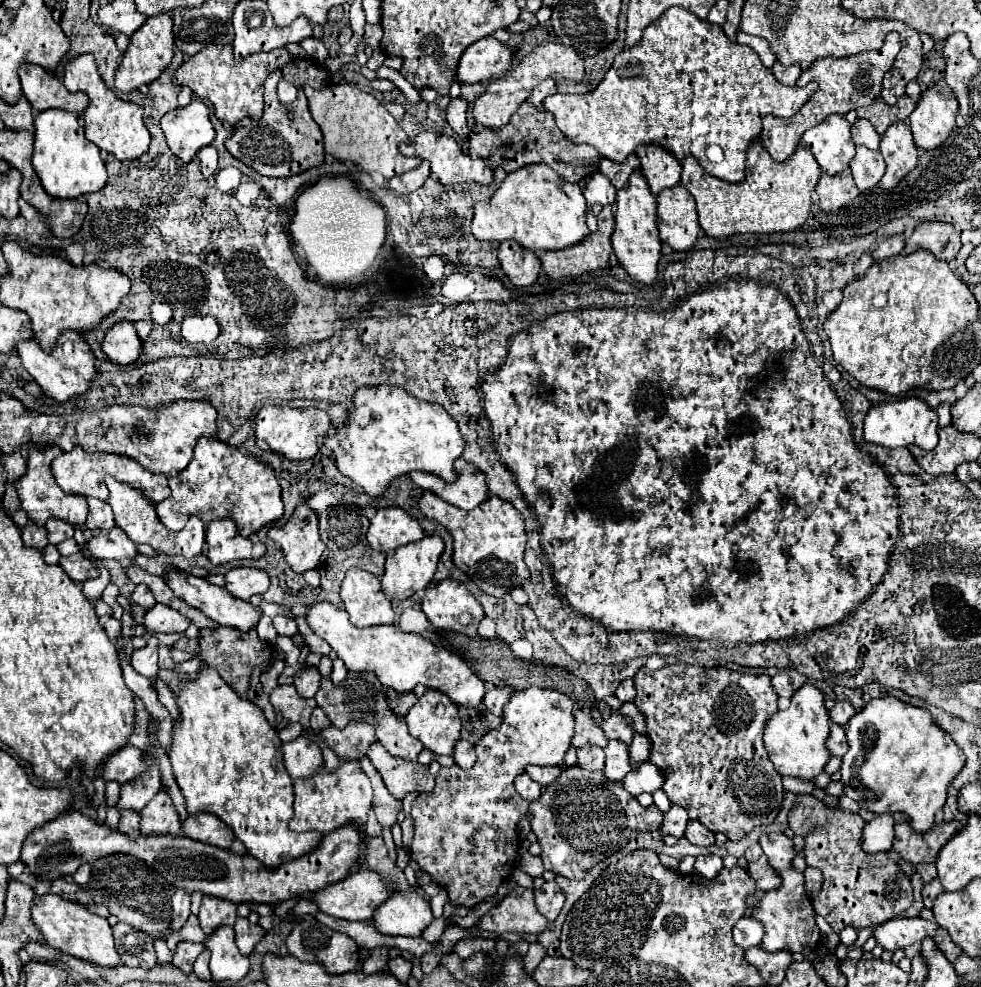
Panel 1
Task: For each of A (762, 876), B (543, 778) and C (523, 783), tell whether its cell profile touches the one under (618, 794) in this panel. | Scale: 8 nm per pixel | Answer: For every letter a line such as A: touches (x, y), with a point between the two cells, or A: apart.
A: apart
B: touches (555, 779)
C: touches (537, 798)

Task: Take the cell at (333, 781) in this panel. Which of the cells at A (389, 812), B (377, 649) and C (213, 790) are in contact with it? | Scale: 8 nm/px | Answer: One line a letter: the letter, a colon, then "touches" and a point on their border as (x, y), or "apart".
A: touches (369, 780)
B: apart
C: touches (293, 815)

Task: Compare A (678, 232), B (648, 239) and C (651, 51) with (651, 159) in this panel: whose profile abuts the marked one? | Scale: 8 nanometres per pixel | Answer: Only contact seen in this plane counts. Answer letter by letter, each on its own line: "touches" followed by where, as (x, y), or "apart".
A: touches (668, 188)
B: touches (647, 184)
C: touches (661, 148)

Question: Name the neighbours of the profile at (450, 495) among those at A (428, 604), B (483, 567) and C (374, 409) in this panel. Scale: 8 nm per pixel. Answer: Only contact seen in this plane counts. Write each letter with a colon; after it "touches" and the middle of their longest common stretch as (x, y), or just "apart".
A: apart
B: touches (455, 505)
C: touches (437, 475)

